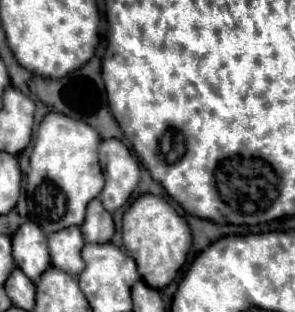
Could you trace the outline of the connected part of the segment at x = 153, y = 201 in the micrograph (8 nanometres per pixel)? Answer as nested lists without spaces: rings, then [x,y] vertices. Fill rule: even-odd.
[[[139,195],[123,215],[123,245],[133,255],[139,275],[153,289],[169,285],[187,259],[191,247],[191,231],[183,217],[157,195]]]

